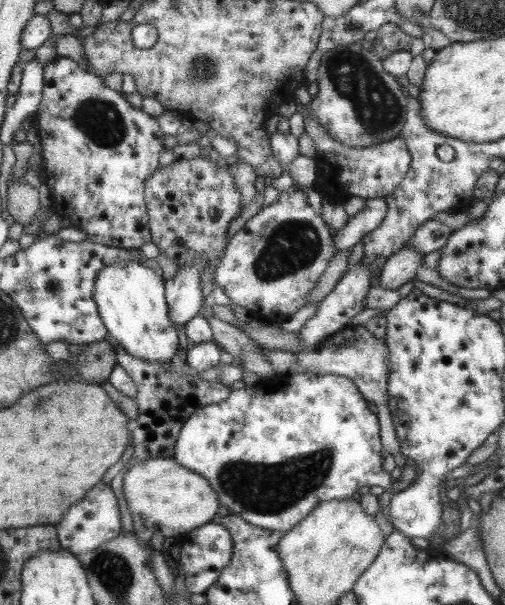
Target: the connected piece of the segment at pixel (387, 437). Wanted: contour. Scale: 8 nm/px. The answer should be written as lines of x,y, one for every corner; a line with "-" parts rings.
362,325
349,326
340,329
324,339
317,347
306,349
295,354
295,364
302,373
335,374
349,378
357,385
357,389
366,397
368,402
375,404
378,409
378,423
381,426
381,441
387,454
393,456
395,466
405,465
399,451
397,433
394,431
392,418
389,411
388,385
388,349
384,339
373,336

